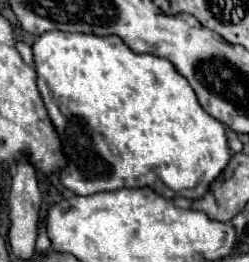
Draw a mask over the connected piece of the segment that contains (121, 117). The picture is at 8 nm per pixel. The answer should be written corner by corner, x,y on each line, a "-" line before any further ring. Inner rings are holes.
47,31
37,41
33,43
33,57
35,57
35,67
37,67
37,89
43,97
45,109
49,113
49,119
61,139
61,149
67,159
67,165
59,171
61,183
65,189
73,191
75,195
91,195
91,193
101,193
101,191
117,191
123,187
151,187
159,189
163,195
163,185
165,189
171,189
175,197
185,197
185,199
201,199
211,183
223,173
231,159
231,151
227,145
227,135
225,135
225,125
211,117
197,101
193,89
189,87
187,79
181,77
171,61
155,55
137,55
133,53
119,37
97,37
97,35
85,35
85,33
63,33
63,31

